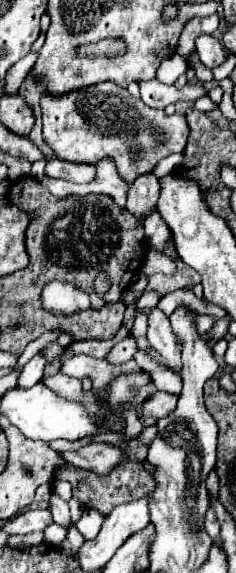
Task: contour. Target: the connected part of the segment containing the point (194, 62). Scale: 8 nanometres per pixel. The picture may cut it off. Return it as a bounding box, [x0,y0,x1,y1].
[188,53,212,83]

